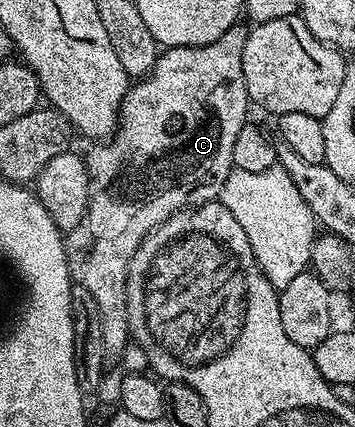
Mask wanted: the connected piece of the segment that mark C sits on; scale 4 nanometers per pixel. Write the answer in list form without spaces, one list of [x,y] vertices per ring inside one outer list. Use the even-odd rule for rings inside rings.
[[[241,27],[229,29],[215,43],[206,45],[196,45],[195,47],[175,47],[174,49],[166,48],[158,56],[153,65],[153,69],[144,77],[134,80],[125,92],[125,98],[121,104],[121,112],[117,115],[117,130],[112,137],[102,140],[94,147],[90,153],[84,154],[87,175],[89,176],[89,206],[85,209],[83,219],[75,228],[68,230],[64,238],[65,254],[69,264],[69,276],[84,292],[88,293],[97,311],[96,320],[99,322],[101,332],[101,342],[105,348],[105,356],[109,359],[120,358],[121,353],[129,344],[129,324],[127,323],[127,311],[125,310],[125,300],[127,299],[127,271],[129,270],[129,259],[135,255],[135,251],[141,246],[141,240],[148,235],[152,229],[162,225],[167,218],[172,217],[174,213],[180,213],[188,210],[190,207],[203,205],[207,201],[214,200],[221,192],[224,181],[233,167],[233,156],[231,151],[235,148],[235,139],[239,131],[247,124],[245,117],[251,110],[251,102],[247,95],[247,79],[243,79],[243,47],[245,46],[246,30]]]

